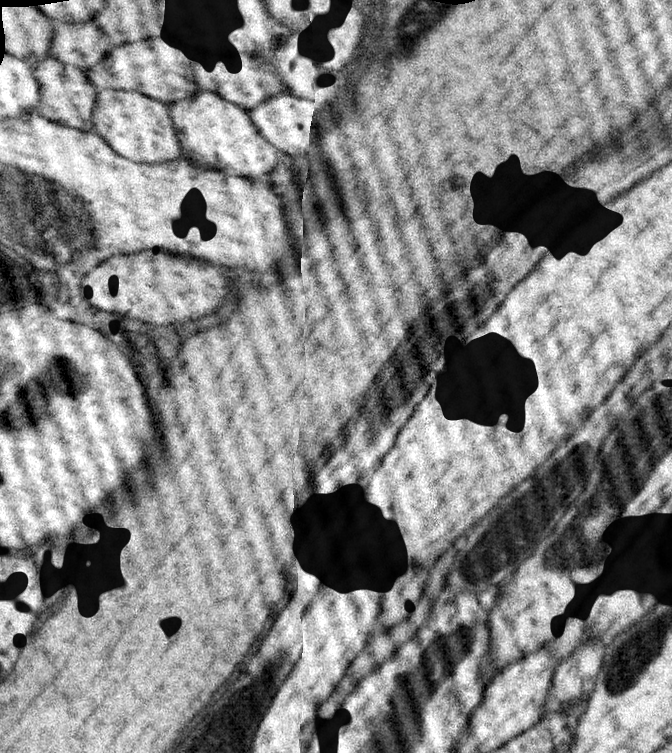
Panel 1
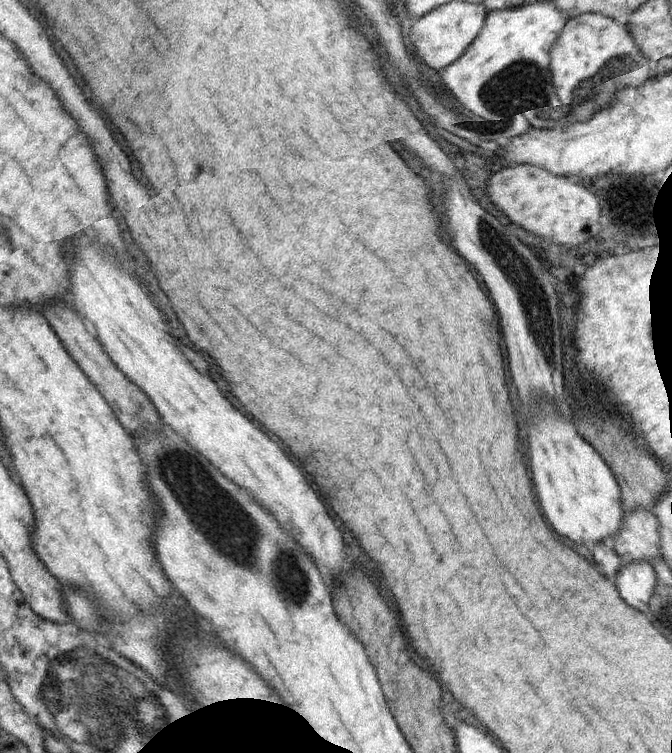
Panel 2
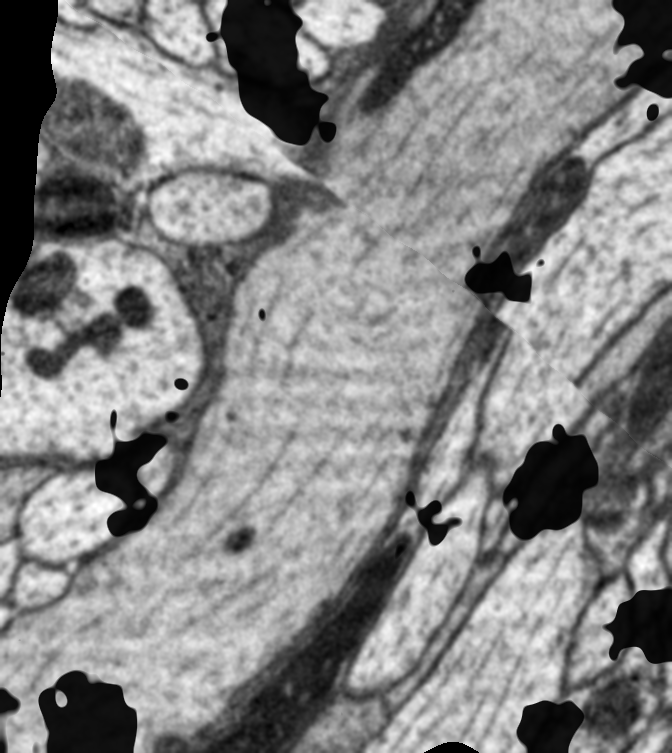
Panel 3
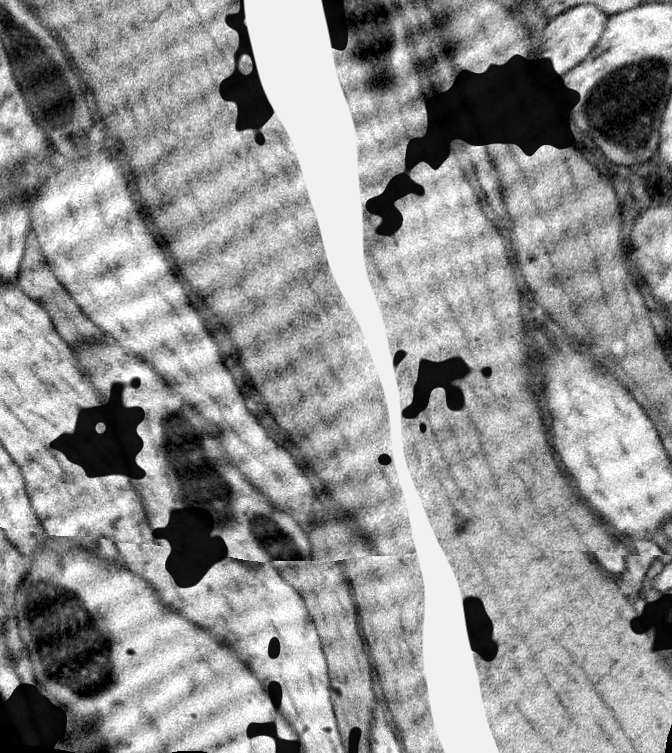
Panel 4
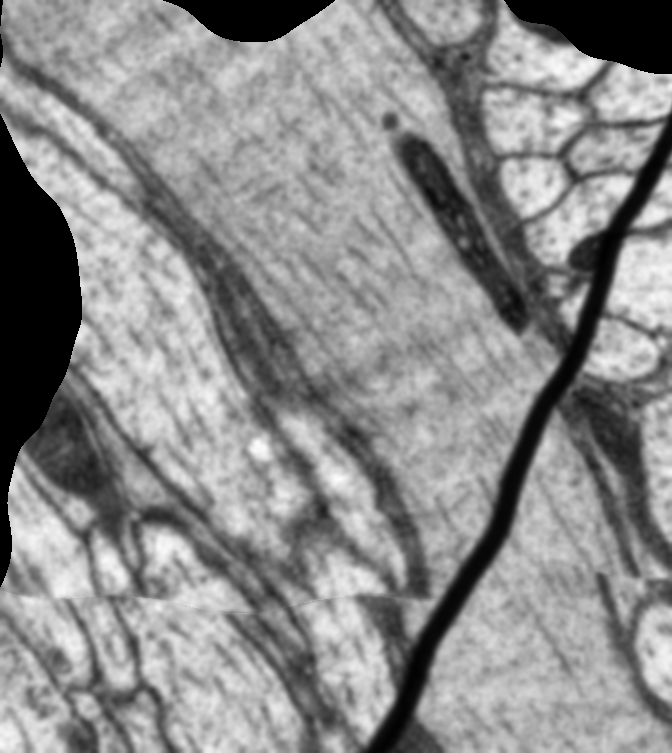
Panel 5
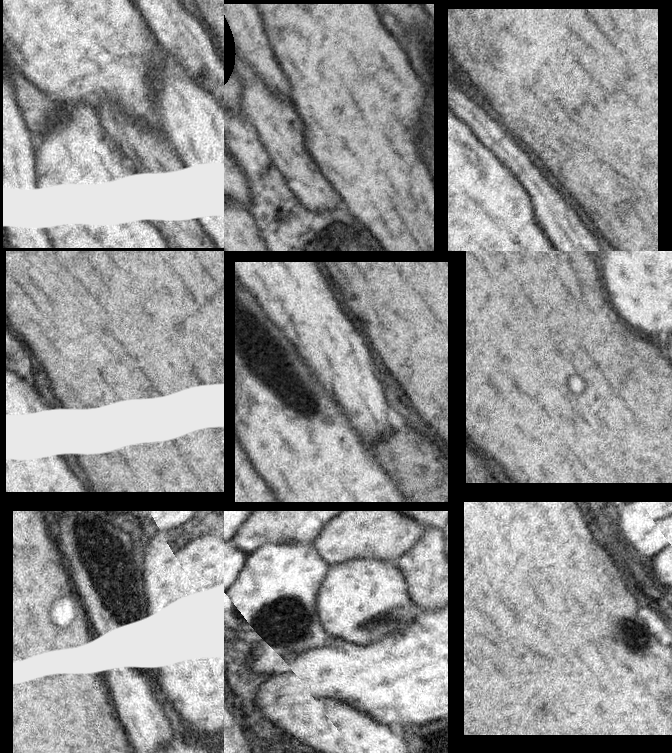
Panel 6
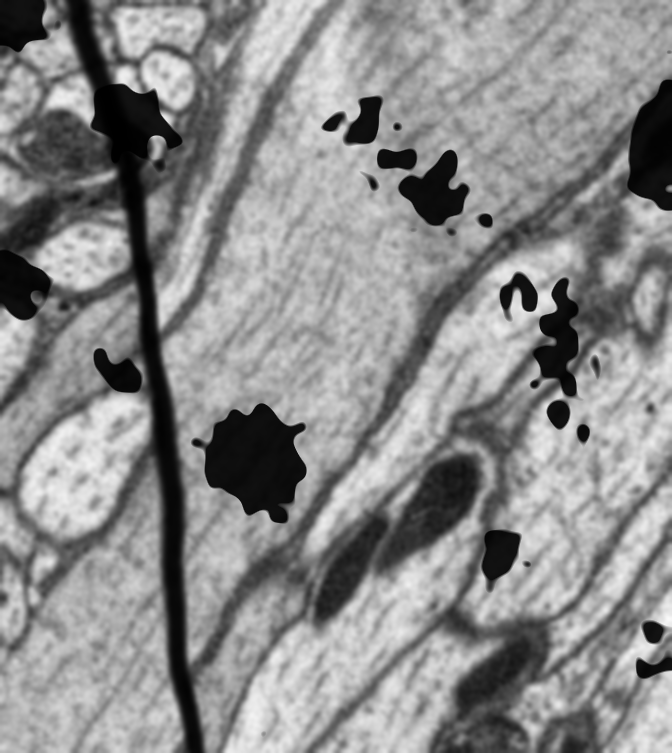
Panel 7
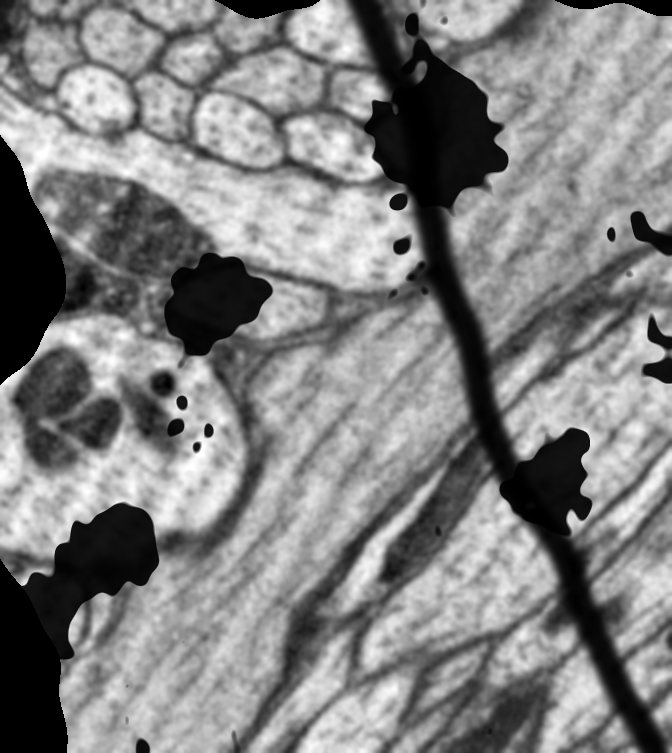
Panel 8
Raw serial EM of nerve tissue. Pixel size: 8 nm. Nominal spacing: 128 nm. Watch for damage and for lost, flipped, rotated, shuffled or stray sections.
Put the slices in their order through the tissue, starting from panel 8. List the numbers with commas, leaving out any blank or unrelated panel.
8, 1, 3, 5, 6, 2, 7, 4

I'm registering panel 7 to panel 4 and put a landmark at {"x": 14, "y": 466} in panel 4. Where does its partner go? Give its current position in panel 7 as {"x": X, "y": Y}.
{"x": 628, "y": 521}

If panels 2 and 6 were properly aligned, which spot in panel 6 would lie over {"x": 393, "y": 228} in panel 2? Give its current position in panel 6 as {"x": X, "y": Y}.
{"x": 651, "y": 720}

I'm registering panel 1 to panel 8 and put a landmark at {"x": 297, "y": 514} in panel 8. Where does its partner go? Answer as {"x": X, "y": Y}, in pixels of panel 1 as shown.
{"x": 232, "y": 502}

